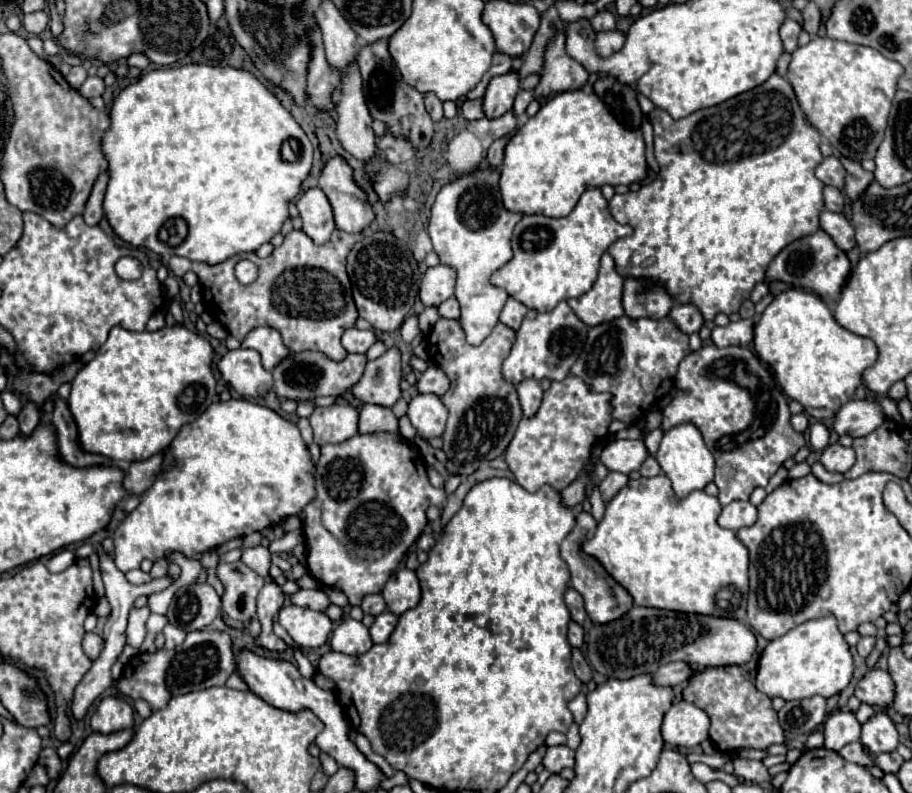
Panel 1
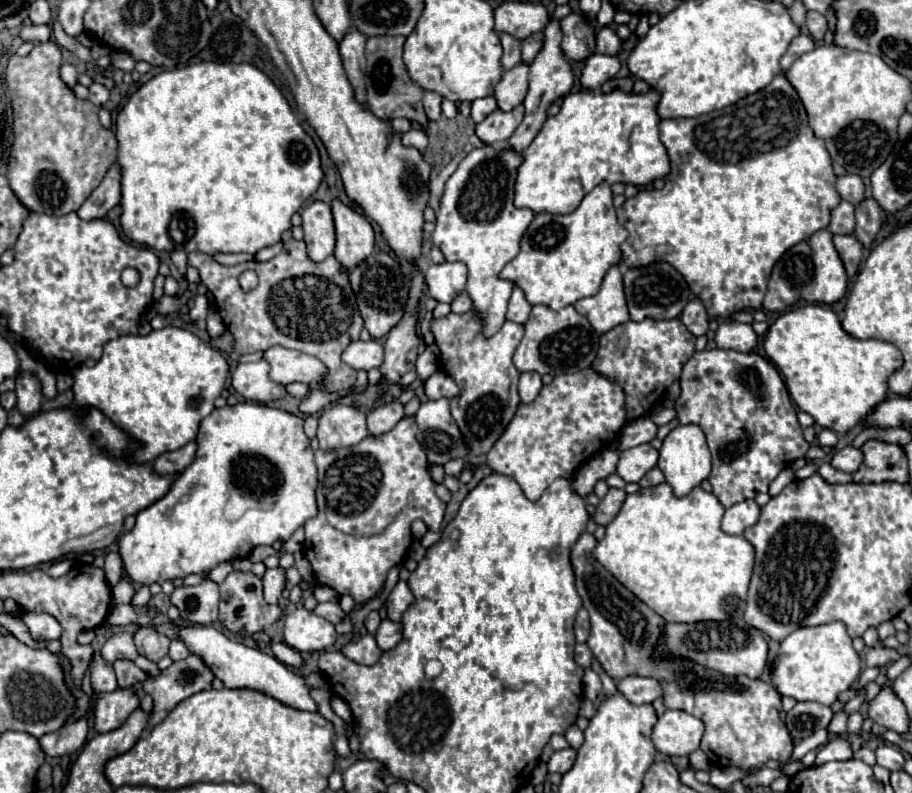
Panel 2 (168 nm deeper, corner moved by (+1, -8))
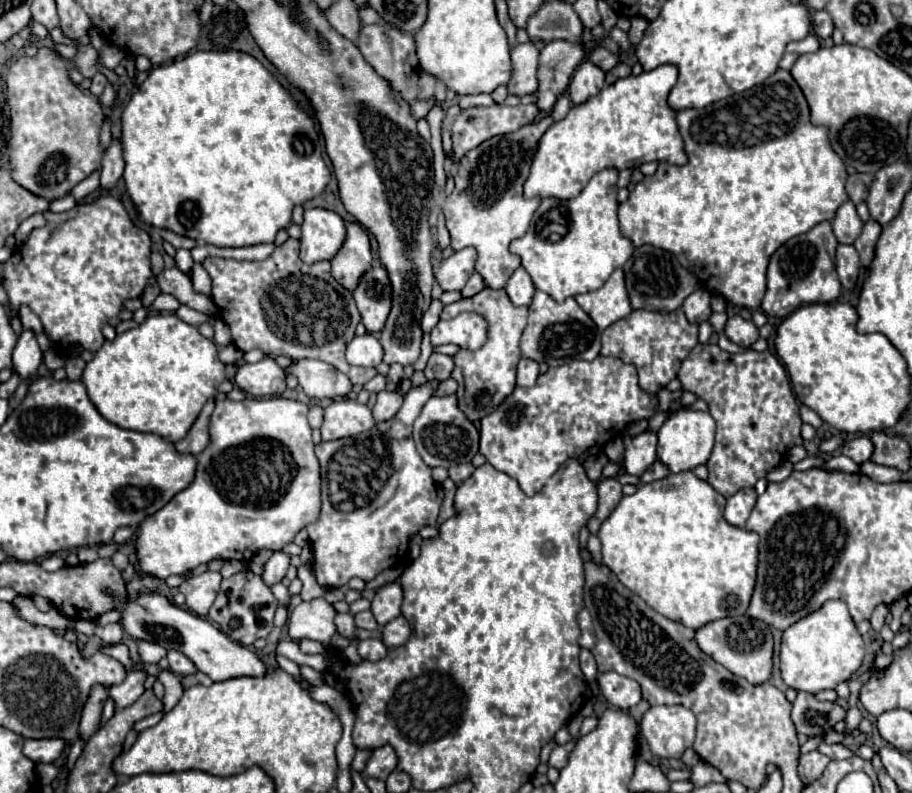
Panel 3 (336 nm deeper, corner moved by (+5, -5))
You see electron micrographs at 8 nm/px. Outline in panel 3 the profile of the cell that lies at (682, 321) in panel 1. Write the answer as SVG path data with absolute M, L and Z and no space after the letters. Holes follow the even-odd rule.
M695 290L693 294L689 294L685 298L683 312L685 312L685 316L687 316L689 322L701 324L701 322L709 320L709 316L711 316L709 298L711 298L711 292L709 290Z

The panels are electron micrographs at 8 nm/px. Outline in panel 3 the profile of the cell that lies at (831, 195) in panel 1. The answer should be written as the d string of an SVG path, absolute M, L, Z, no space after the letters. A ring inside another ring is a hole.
M845 202L843 206L839 206L831 224L833 224L833 232L839 240L839 244L853 244L863 230L863 222L857 216L853 202Z

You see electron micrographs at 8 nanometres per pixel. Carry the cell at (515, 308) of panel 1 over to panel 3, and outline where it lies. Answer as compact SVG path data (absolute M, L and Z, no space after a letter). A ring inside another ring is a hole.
M519 266L513 272L509 282L505 284L505 292L509 294L509 298L511 298L511 302L515 306L527 306L533 300L535 286L533 286L533 280L529 278L529 274L527 274L527 270L523 266Z

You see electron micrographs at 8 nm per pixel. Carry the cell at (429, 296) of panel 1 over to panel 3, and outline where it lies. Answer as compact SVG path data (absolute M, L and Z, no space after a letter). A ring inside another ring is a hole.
M463 248L457 250L451 258L441 260L435 270L435 278L443 290L463 290L469 276L475 272L473 262L477 260L477 250Z

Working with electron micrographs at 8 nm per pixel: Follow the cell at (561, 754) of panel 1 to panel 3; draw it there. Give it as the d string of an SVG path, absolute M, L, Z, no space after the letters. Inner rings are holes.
M573 740L567 742L567 744L559 744L559 746L555 746L553 752L551 752L551 758L549 758L549 766L561 770L561 768L567 764L569 754L571 754L573 748L575 748L575 742L573 742Z

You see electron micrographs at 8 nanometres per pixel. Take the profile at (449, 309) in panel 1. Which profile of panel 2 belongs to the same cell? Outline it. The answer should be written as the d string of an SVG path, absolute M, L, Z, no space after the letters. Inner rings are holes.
M463 291L463 293L459 293L457 297L455 297L455 301L451 303L451 311L453 313L457 313L457 315L461 315L461 313L467 313L467 311L471 311L471 299L467 297L467 293Z

